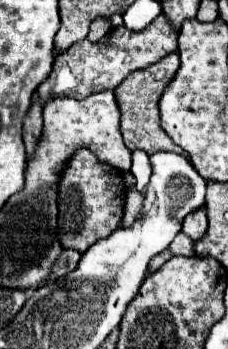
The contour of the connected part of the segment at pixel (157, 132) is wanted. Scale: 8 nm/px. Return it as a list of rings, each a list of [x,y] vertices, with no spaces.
[[[170,53],[164,59],[160,59],[158,63],[146,67],[146,69],[138,69],[134,73],[130,73],[116,89],[116,101],[120,107],[120,129],[122,129],[122,137],[124,143],[130,151],[142,149],[148,155],[156,153],[156,151],[172,151],[172,153],[180,153],[188,159],[188,155],[184,151],[180,151],[180,147],[176,143],[172,143],[172,139],[166,135],[166,131],[160,127],[160,115],[158,115],[158,101],[162,91],[168,87],[168,83],[174,79],[176,71],[178,71],[180,59],[178,53]]]

